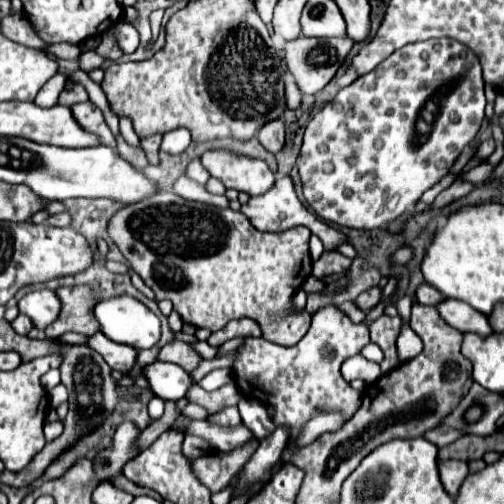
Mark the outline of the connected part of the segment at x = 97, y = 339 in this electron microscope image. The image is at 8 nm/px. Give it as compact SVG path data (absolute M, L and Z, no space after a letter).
M95 333L87 339L87 347L91 347L93 351L97 351L99 355L103 355L105 363L111 367L111 369L117 369L117 371L129 371L133 365L135 365L135 357L137 357L137 351L129 345L121 345L121 343L115 343L111 339L107 339L103 333Z

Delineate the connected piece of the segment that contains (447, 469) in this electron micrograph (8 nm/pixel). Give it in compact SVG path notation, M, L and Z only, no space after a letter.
M447 459L445 463L439 461L439 473L441 473L441 483L443 483L443 489L455 497L461 483L465 481L465 477L469 475L469 469L467 469L467 463L465 461L455 461L455 459Z

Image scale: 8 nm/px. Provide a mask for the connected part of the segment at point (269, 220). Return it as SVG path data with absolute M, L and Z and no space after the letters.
M279 177L279 179L275 181L275 187L271 187L265 195L251 197L245 205L241 205L241 213L243 213L243 215L251 221L251 225L253 225L255 229L259 229L259 231L285 231L285 229L291 229L291 227L297 227L297 225L305 225L307 229L311 229L313 235L317 235L317 237L323 241L325 251L333 251L339 243L345 243L345 237L343 237L337 229L329 227L323 219L319 219L311 209L307 209L307 207L299 201L299 197L297 197L297 193L295 193L295 189L293 189L291 177Z

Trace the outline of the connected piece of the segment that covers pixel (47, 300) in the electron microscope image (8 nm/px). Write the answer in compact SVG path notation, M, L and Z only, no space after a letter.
M35 289L19 301L19 311L33 321L33 327L45 331L61 311L61 301L49 289Z

